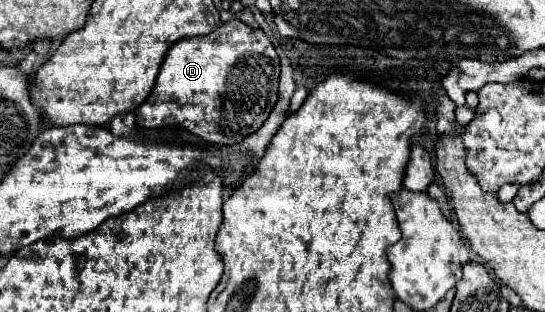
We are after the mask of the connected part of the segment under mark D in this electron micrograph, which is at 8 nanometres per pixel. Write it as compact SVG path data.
M229 19L227 23L221 23L213 33L205 37L181 39L169 49L151 95L137 111L137 123L139 127L147 129L183 127L205 143L237 145L239 141L255 133L263 125L263 121L267 121L277 101L279 75L279 57L269 37L261 29L253 29L241 19Z

